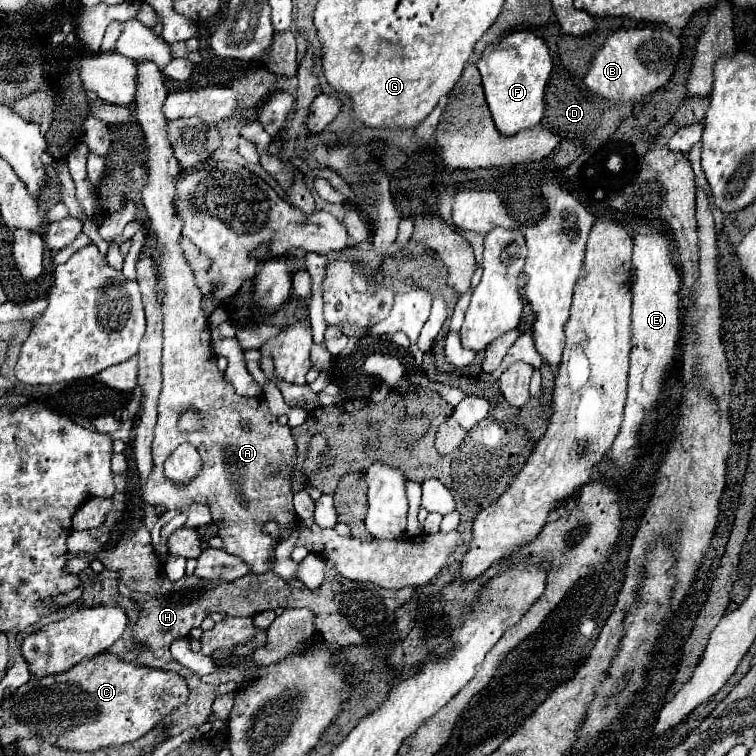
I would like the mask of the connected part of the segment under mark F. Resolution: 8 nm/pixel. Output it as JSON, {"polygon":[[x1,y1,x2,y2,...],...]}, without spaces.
{"polygon":[[528,30,514,32,498,46,488,46,478,60,482,86,494,124,502,136,514,136,534,128,544,114,544,90,552,72,552,56,542,38]]}

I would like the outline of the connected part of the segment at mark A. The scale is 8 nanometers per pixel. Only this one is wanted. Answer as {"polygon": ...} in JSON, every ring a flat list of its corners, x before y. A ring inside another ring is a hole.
{"polygon":[[138,60,138,88,136,88,136,117,146,136,146,170,148,184,142,190,142,202,148,210,152,230,156,232,160,254,158,262,158,284,164,292,162,312,164,312,164,356,162,356,162,392,158,402,158,424,152,442,152,472,142,482,140,492,152,506,162,506,166,510,184,508,190,504,206,504,212,512,212,520,218,527,218,535,224,543,224,550,238,556,250,564,254,574,264,574,272,570,270,554,274,552,276,540,262,532,268,520,276,520,280,526,294,522,296,512,292,506,290,490,290,468,296,460,296,444,288,426,276,424,268,406,264,408,264,398,244,398,234,392,230,382,224,382,224,372,216,366,216,356,210,350,210,328,208,320,200,308,202,292,194,280,184,252,180,248,182,220,174,208,174,194,178,182,178,160,172,154,172,146,166,138,166,118,162,112,162,102,166,98,164,76,152,60],[184,406,196,408,204,418,204,428,194,432,182,432,178,428,180,414],[248,420,250,430,242,430,240,422],[190,442,202,458,202,470,188,484,174,484,164,476,166,458,182,444],[276,464,282,468,276,482,268,482,266,466]]}

